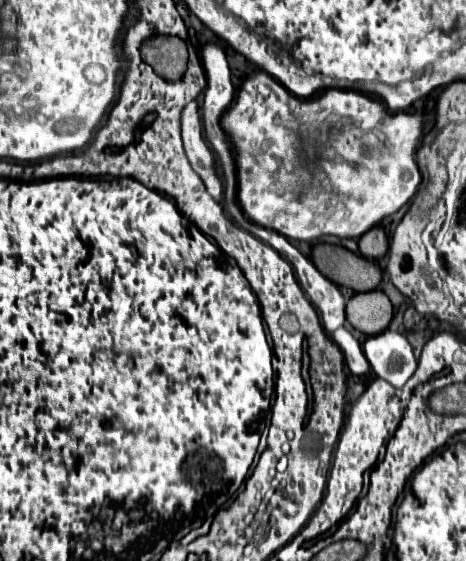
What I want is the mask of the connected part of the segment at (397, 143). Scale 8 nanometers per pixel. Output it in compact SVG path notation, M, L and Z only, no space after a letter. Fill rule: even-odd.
M257 72L257 74L247 76L241 82L235 102L229 106L229 110L221 118L221 126L223 126L223 130L227 134L229 144L231 144L231 150L233 150L233 158L235 158L235 166L237 166L237 194L239 194L237 198L239 198L239 204L241 204L243 212L255 224L265 226L265 228L271 228L271 230L277 230L279 234L283 234L283 236L287 236L291 240L311 242L311 240L317 240L317 238L327 236L327 234L333 234L333 236L339 236L339 238L361 238L365 232L369 232L371 228L375 228L381 220L395 213L409 202L421 184L421 172L419 172L419 166L417 166L417 160L415 160L415 152L417 152L419 142L423 138L425 116L421 112L415 112L415 114L409 114L409 112L389 114L389 110L383 106L381 100L375 100L375 98L355 90L325 90L323 94L319 94L313 100L312 98L310 100L307 99L304 103L304 99L296 98L284 86L281 86L277 80L273 80L269 74ZM355 175L371 176L373 182L369 180L369 182L363 182L363 186L355 188L353 186L353 176Z

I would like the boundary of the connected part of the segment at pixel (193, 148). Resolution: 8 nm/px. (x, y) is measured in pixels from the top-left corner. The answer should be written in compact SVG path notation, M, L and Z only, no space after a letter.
M189 102L181 112L181 140L191 168L197 172L197 176L201 176L207 192L219 202L223 198L223 184L215 174L213 154L203 138L197 102Z

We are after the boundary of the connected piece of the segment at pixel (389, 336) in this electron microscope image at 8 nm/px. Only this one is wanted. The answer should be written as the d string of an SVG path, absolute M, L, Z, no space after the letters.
M385 330L377 336L371 336L365 342L363 352L373 372L387 380L393 388L403 388L417 368L411 344L399 332Z

